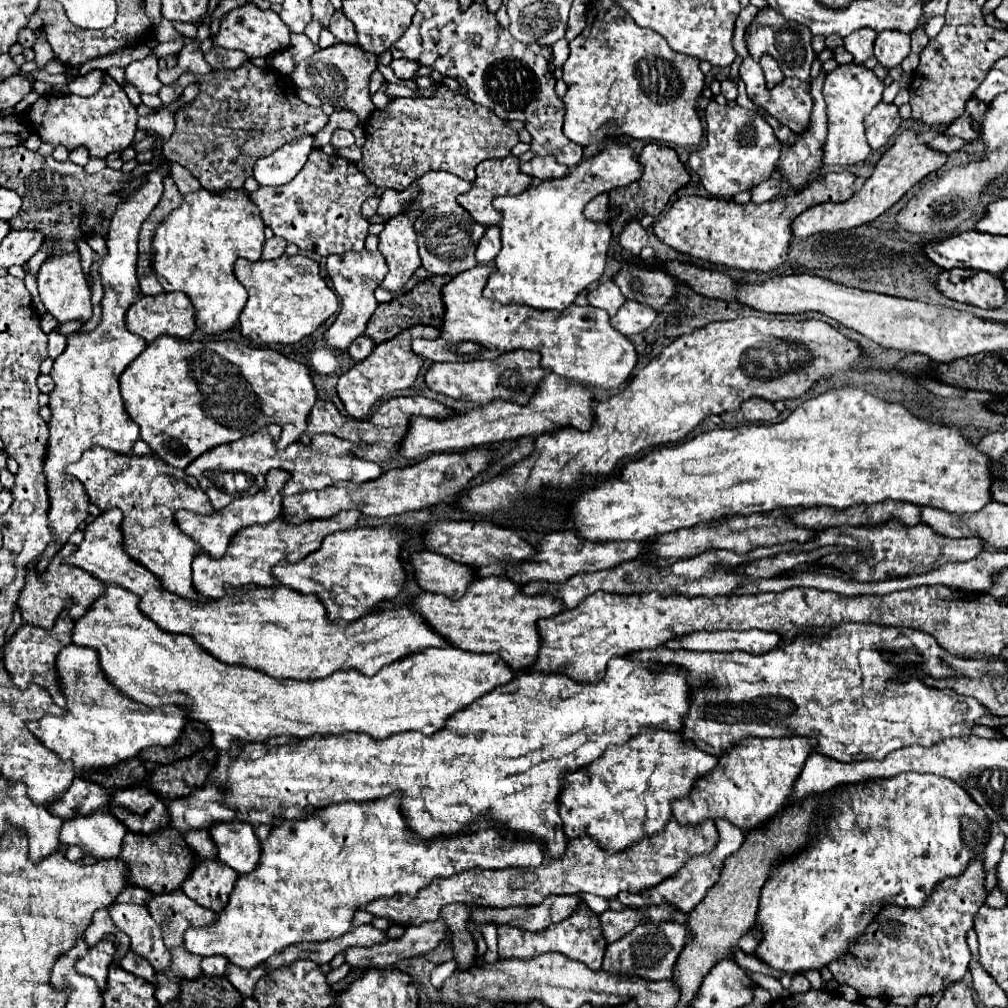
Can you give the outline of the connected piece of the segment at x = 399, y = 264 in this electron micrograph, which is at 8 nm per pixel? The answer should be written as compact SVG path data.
M420 211L398 213L384 225L384 231L380 233L378 249L386 257L386 263L390 267L382 281L382 287L390 293L400 291L420 267L418 243L414 233L414 221L418 219L418 215Z

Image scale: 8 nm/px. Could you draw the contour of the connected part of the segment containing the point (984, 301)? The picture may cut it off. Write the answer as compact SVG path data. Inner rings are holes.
M956 269L960 283L948 283L948 271L940 273L936 287L938 291L954 301L970 303L980 309L998 309L1006 301L1006 289L998 275L976 271L976 269Z

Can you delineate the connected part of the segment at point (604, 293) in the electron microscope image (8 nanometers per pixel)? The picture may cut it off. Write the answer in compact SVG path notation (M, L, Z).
M604 281L598 289L594 289L592 293L588 293L588 301L592 307L604 309L608 311L610 317L616 315L616 311L624 305L626 297L620 293L620 289L614 285L614 281Z

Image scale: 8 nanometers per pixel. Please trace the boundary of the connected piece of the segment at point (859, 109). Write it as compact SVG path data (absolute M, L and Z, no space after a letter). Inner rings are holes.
M840 65L836 71L830 71L824 81L824 99L828 113L828 135L822 147L822 163L824 165L856 165L864 161L870 153L868 143L864 141L864 113L868 113L874 105L882 101L884 83L864 65Z

